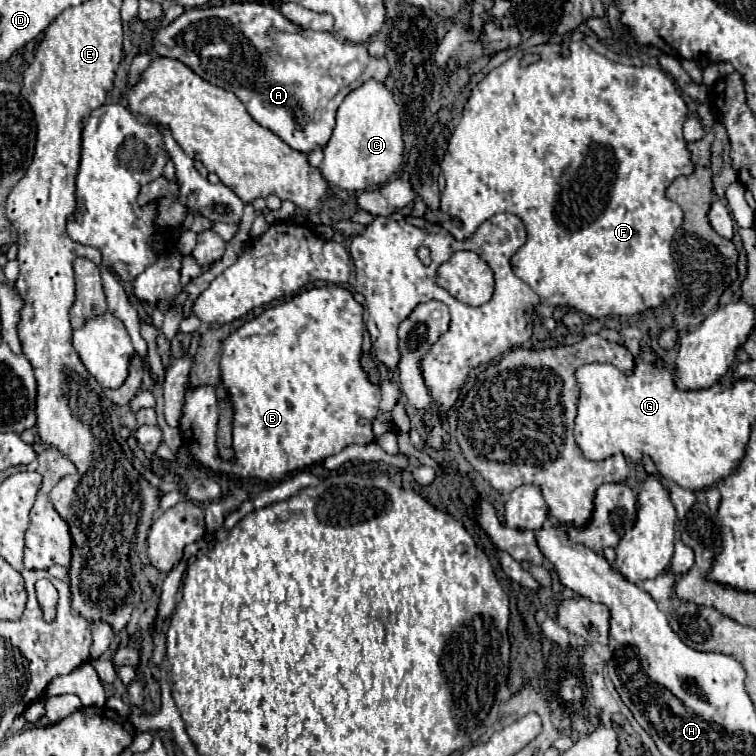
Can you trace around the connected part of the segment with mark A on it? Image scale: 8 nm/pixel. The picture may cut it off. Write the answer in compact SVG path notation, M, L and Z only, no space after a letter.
M257 1L247 3L229 3L207 9L191 9L177 17L163 29L157 29L153 35L153 49L161 57L173 57L183 61L205 81L223 87L225 91L235 93L249 115L265 129L281 137L291 149L299 153L309 153L315 147L325 147L335 127L336 112L343 99L365 81L375 79L385 83L391 69L385 57L373 57L367 51L365 43L341 41L333 33L321 31L283 31L285 17L277 7L263 5Z

